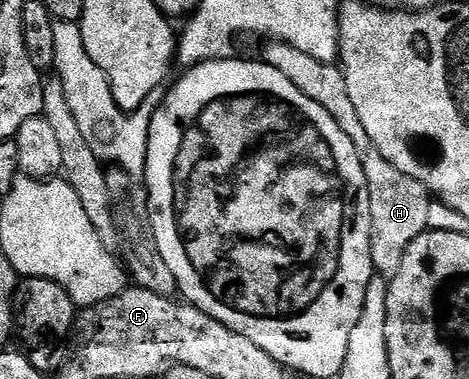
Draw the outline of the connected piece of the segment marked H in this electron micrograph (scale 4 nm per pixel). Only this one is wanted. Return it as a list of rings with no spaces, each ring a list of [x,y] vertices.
[[[271,41],[269,47],[269,55],[265,59],[267,64],[272,65],[277,71],[281,71],[281,75],[285,75],[285,79],[289,79],[289,83],[293,83],[293,87],[297,87],[297,91],[301,91],[301,95],[309,95],[309,99],[313,99],[313,103],[321,103],[321,107],[325,107],[325,111],[329,111],[329,115],[333,115],[333,119],[337,119],[337,127],[341,127],[341,131],[345,131],[345,135],[349,135],[349,139],[353,139],[353,147],[357,147],[369,187],[371,258],[378,276],[388,279],[394,277],[395,272],[401,267],[401,259],[405,255],[409,243],[413,243],[413,239],[428,232],[427,224],[429,223],[429,207],[433,200],[432,194],[428,193],[427,188],[420,181],[413,179],[405,171],[399,171],[397,167],[393,167],[393,163],[389,163],[389,159],[385,159],[381,155],[381,151],[377,151],[377,147],[373,147],[369,135],[365,135],[365,127],[361,127],[361,118],[357,115],[357,107],[353,107],[353,99],[349,97],[349,87],[345,83],[345,75],[338,64],[313,59],[311,55],[305,55],[305,51],[297,51],[295,47],[285,44],[284,41]]]

